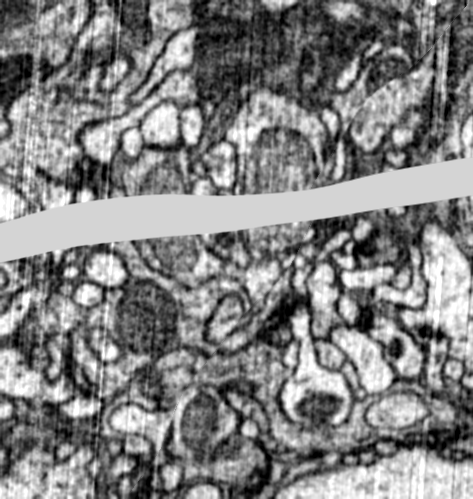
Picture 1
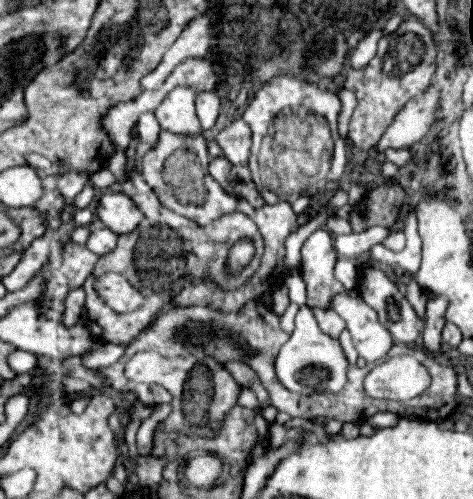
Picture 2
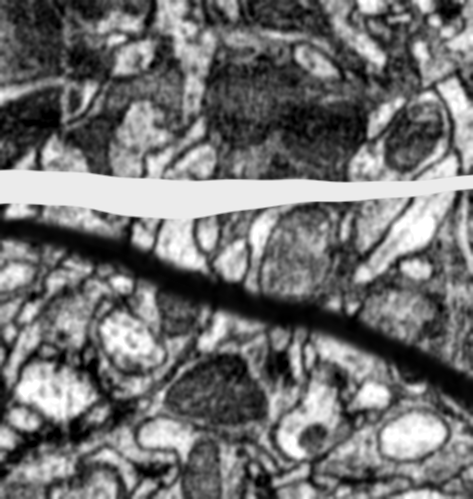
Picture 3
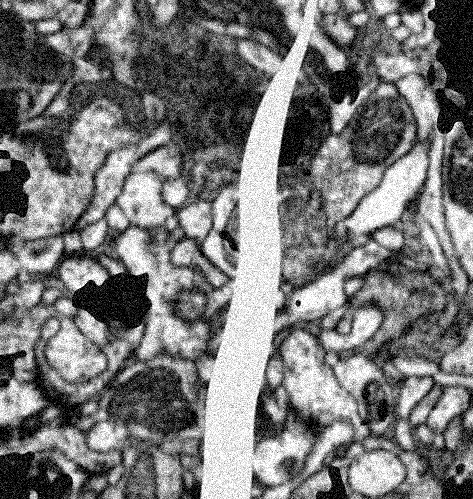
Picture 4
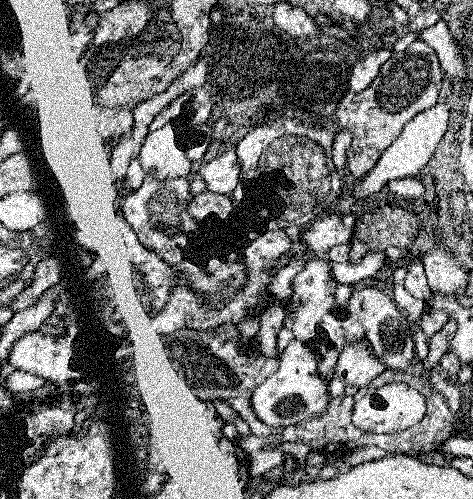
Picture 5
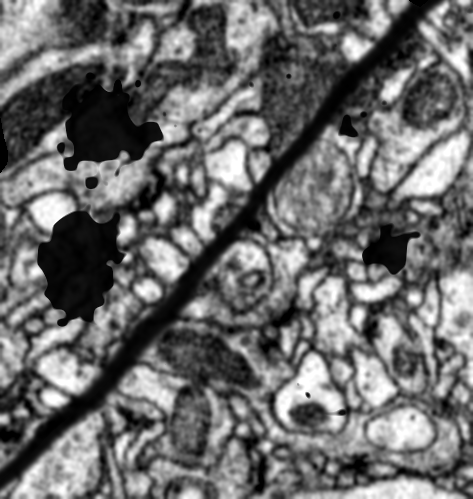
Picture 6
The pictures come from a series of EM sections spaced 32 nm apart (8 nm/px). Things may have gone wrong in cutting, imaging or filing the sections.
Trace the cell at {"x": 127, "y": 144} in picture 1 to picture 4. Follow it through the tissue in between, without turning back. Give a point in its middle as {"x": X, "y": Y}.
{"x": 118, "y": 221}

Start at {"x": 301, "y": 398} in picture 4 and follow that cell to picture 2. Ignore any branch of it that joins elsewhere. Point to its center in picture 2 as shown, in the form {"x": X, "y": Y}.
{"x": 318, "y": 253}

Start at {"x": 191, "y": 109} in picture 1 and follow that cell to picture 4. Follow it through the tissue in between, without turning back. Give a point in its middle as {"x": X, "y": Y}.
{"x": 174, "y": 192}

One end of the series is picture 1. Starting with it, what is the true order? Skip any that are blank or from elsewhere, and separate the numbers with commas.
1, 2, 6, 5, 3, 4

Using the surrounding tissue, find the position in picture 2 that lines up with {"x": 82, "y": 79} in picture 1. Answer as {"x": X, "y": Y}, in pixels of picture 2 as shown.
{"x": 98, "y": 59}

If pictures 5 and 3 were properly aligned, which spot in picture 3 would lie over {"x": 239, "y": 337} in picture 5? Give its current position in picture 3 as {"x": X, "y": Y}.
{"x": 272, "y": 352}

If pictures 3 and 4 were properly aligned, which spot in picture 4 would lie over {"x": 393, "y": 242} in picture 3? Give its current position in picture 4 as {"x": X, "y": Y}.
{"x": 365, "y": 215}

